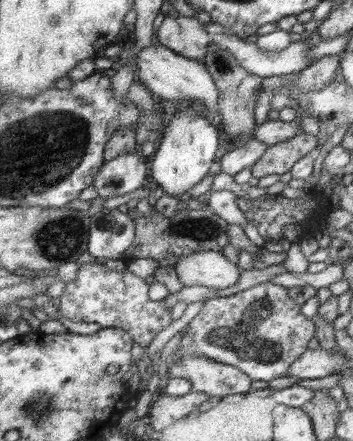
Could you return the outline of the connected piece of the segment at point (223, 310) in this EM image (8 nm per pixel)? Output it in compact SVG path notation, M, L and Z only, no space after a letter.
M269 282L268 283L260 283L259 285L256 285L255 287L252 287L250 289L246 289L246 291L240 291L239 293L236 293L235 295L230 295L229 297L214 297L214 299L210 299L210 300L206 301L204 303L200 313L198 313L198 315L196 315L196 317L194 317L193 321L191 321L191 323L188 325L188 328L186 329L186 333L183 334L182 341L180 341L180 344L176 348L175 358L173 358L174 362L170 366L168 366L167 371L168 371L168 369L170 369L170 367L174 367L174 363L176 363L176 361L178 361L178 359L182 359L182 357L184 357L184 355L198 355L198 357L206 357L206 359L212 359L212 361L218 361L218 363L224 363L226 365L230 365L232 367L236 367L236 368L240 369L240 371L245 372L246 375L249 375L252 380L262 380L262 381L269 382L272 379L276 379L277 377L285 376L285 374L288 373L288 371L290 371L290 367L293 366L293 363L297 362L297 360L299 358L301 358L301 356L303 354L305 354L305 352L308 350L308 344L309 344L310 340L313 337L317 337L317 335L316 335L317 334L317 325L314 323L314 321L312 321L312 319L306 319L306 317L304 317L304 315L302 315L302 313L301 313L302 304L301 304L300 300L290 296L289 290L290 289L286 289L280 285L272 284Z

